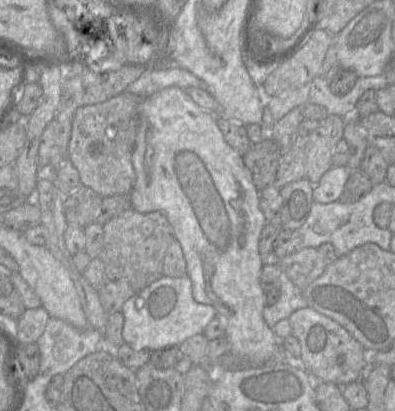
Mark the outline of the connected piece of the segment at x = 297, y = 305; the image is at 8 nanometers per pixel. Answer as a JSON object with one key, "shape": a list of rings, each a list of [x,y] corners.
{"shape":[[[281,271],[280,297],[275,304],[265,305],[263,318],[274,331],[274,326],[279,320],[288,319],[294,311],[305,307],[308,307],[308,303],[302,294],[302,290],[290,280],[284,271]]]}

